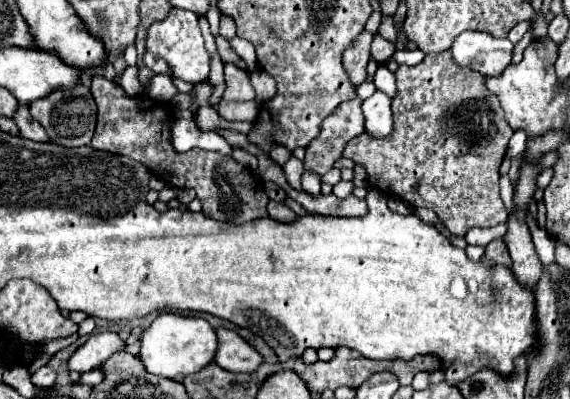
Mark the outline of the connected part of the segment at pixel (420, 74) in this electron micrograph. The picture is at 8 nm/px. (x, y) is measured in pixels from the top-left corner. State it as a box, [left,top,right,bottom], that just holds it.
[344,51,514,237]

